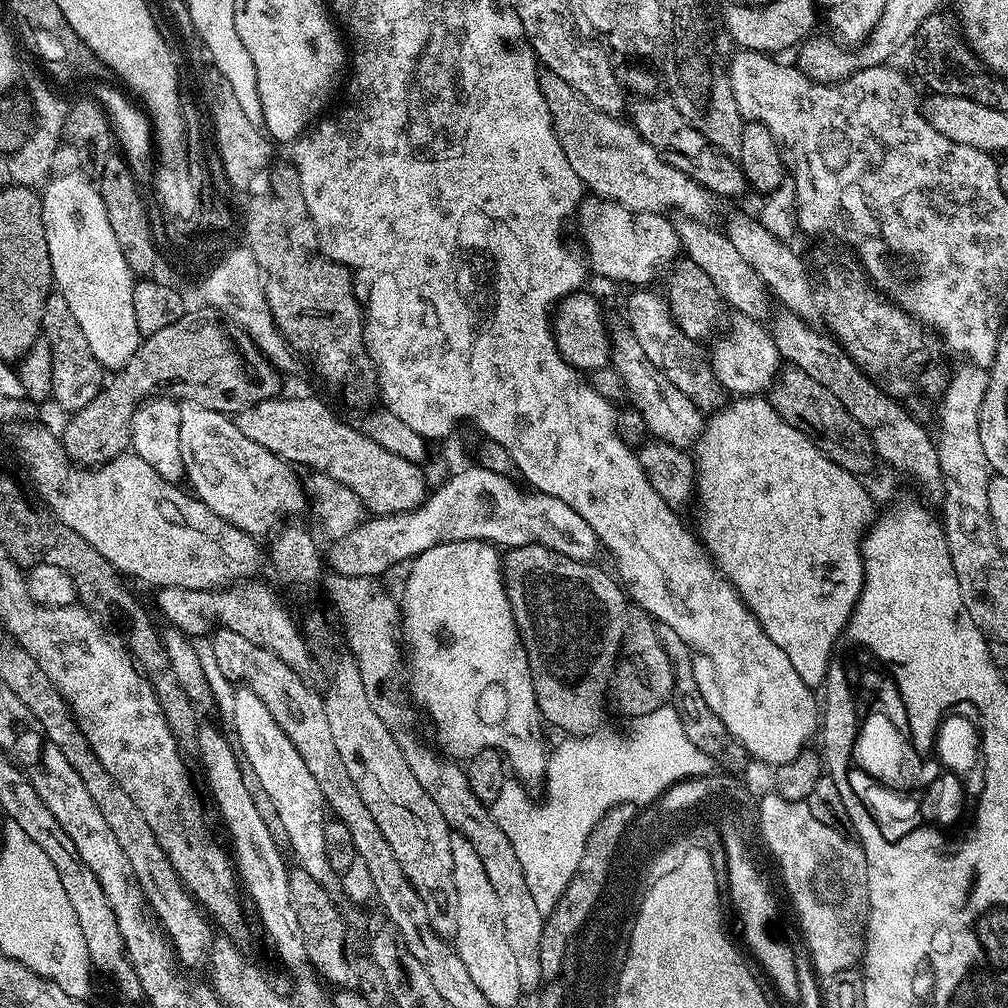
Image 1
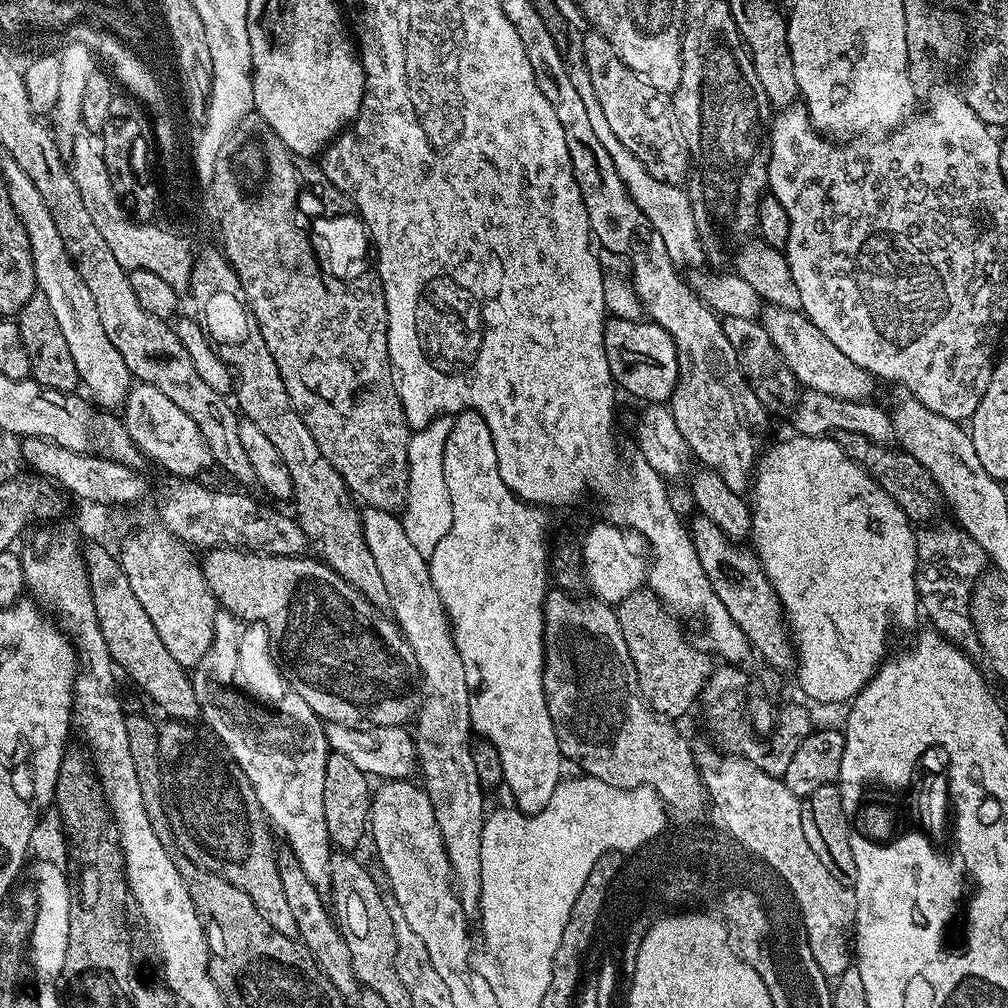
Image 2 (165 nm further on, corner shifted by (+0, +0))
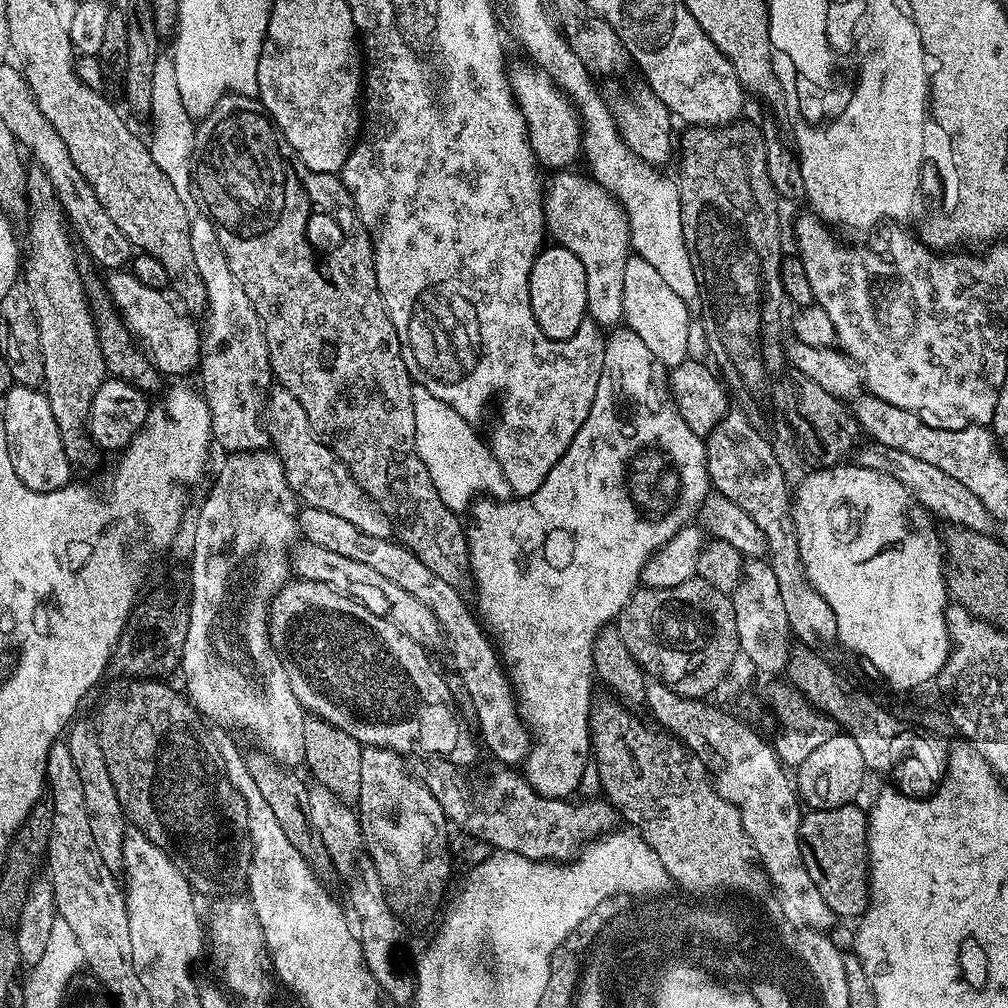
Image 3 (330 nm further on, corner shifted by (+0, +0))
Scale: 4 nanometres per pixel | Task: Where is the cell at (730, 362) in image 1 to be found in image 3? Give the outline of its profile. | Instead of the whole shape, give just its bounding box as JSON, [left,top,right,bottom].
[854,442,990,534]

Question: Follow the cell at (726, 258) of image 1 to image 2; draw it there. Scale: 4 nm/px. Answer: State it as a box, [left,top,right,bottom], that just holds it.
[762,306,874,401]

